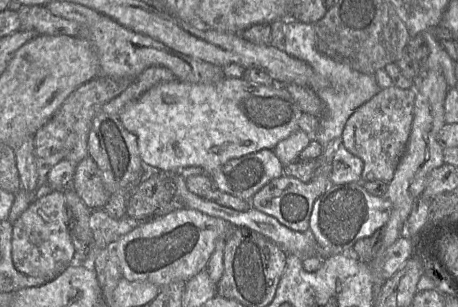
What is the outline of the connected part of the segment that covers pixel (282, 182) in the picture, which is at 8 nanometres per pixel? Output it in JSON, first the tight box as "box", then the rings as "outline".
{"box":[251,138,342,233],"outline":[[[337,138],[332,142],[328,142],[324,151],[322,151],[319,159],[323,160],[323,173],[313,179],[309,183],[301,182],[300,180],[282,175],[275,178],[263,186],[252,198],[251,205],[270,216],[276,218],[281,224],[286,227],[302,232],[309,233],[310,216],[314,206],[314,202],[322,196],[332,185],[330,174],[332,170],[332,159],[338,146],[342,144],[342,139]]]}

